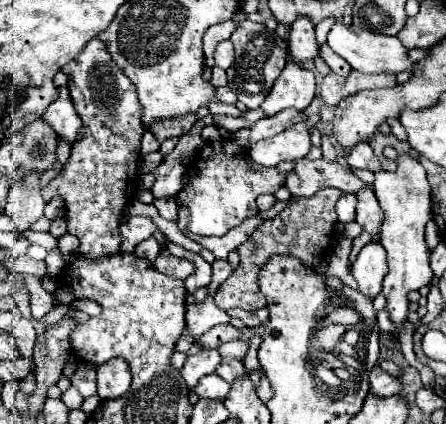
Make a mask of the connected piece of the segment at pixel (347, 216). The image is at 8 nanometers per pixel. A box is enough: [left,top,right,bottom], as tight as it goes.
[337,194,357,222]

